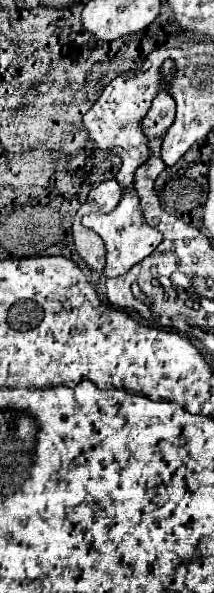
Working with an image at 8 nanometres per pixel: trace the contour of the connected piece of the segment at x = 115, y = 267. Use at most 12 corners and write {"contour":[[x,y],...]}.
{"contour":[[134,185],[112,213],[82,217],[106,243],[104,277],[120,277],[164,239],[146,225]]}

